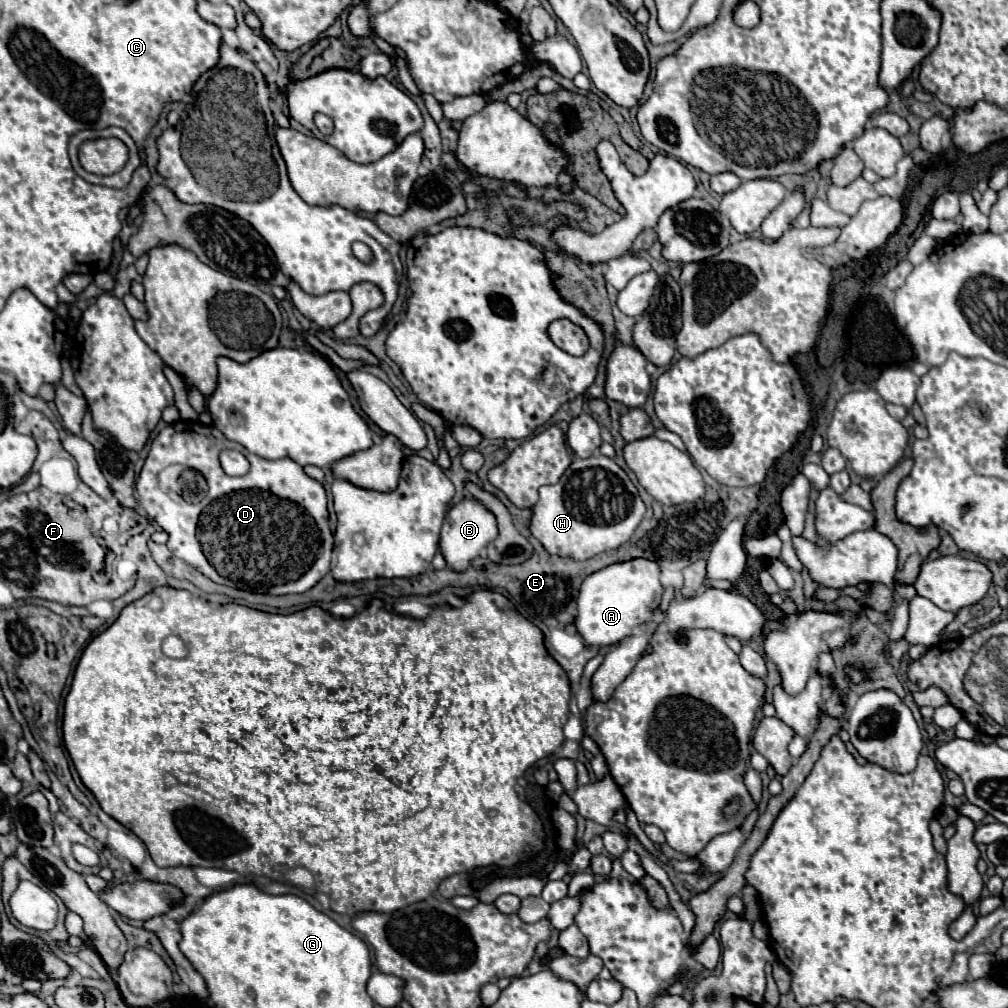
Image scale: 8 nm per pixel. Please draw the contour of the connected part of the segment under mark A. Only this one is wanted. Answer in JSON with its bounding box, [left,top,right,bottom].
[576,557,662,647]

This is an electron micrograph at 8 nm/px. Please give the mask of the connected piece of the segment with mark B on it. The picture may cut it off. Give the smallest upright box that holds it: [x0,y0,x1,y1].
[440,499,498,571]

